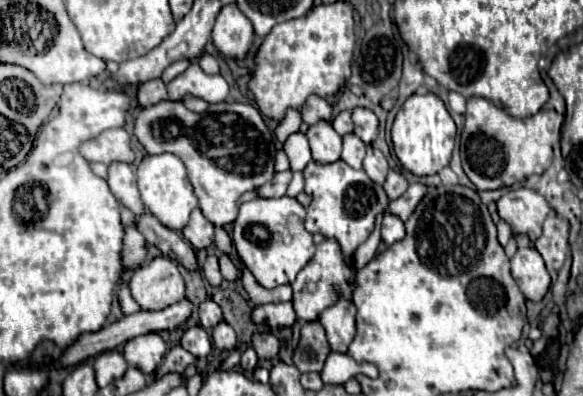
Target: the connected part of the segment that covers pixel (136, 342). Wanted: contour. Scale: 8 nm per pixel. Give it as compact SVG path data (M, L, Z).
M152 332L152 334L144 334L144 336L136 336L128 340L124 346L124 358L130 366L138 368L144 374L150 374L162 362L166 348L168 346L160 338L160 334Z

